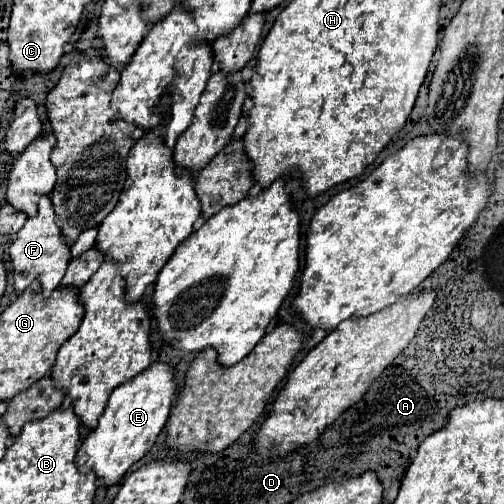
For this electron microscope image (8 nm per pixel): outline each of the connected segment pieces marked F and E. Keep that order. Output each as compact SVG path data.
M41 196L39 200L39 214L25 222L25 226L13 236L9 256L13 262L13 290L15 294L21 294L33 280L41 282L43 296L49 298L51 292L61 284L61 278L67 270L67 264L71 260L69 246L63 240L61 230L55 224L55 212L49 196Z
M153 364L133 380L117 386L103 416L99 418L99 426L89 432L75 456L77 470L83 474L93 472L99 480L103 480L105 486L117 484L127 474L127 470L153 448L159 432L169 418L173 400L175 380L173 370L167 364Z

